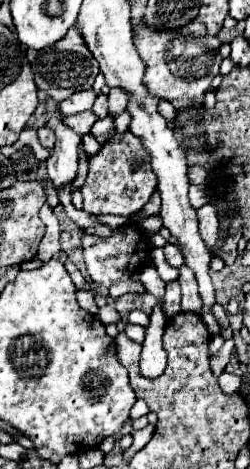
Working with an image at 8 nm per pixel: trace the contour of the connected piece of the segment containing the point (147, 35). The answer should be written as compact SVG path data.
M191 21L177 31L153 31L149 27L141 27L135 31L135 45L145 61L145 87L155 97L171 101L177 109L185 109L191 101L201 103L203 93L211 87L213 77L219 73L221 57L217 53L219 39L207 35L205 25L199 21Z

